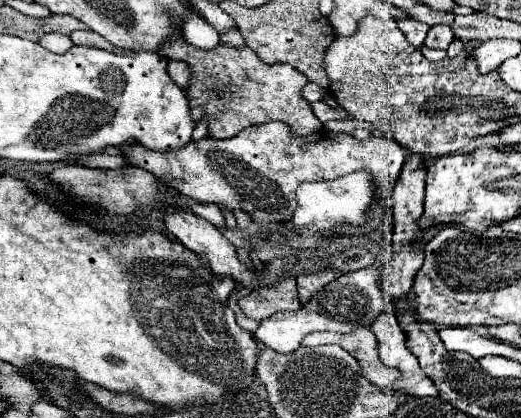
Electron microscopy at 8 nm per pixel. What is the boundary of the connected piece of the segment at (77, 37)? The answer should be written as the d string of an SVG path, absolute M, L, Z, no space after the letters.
M78 30L70 34L70 38L74 45L84 45L97 47L102 49L107 49L109 51L114 51L116 53L125 53L128 49L123 49L111 45L105 38L101 37L99 34L93 31Z

